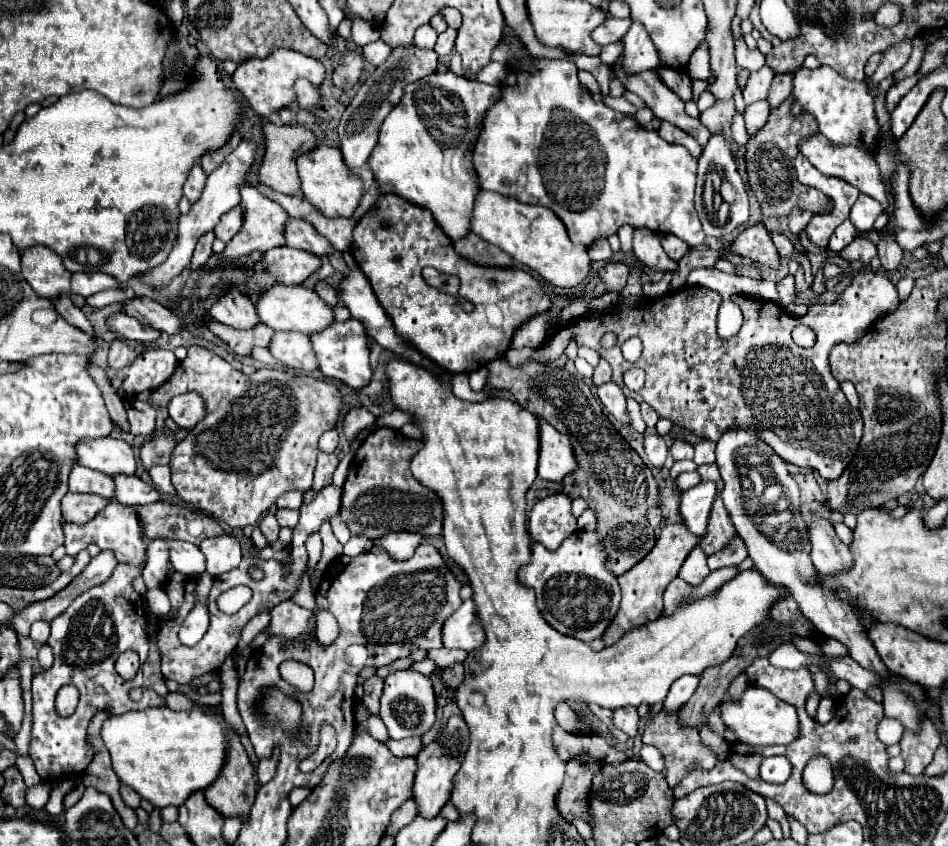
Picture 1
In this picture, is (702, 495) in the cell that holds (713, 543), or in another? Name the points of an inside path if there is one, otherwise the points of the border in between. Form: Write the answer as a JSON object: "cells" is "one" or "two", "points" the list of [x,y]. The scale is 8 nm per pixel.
{"cells":"two","points":[[701,537],[705,534],[707,528],[707,519],[709,518],[711,507],[713,506],[714,500],[716,499],[717,493],[719,493]]}

